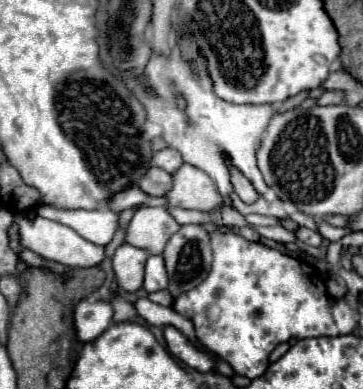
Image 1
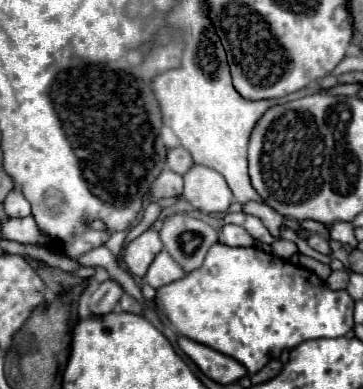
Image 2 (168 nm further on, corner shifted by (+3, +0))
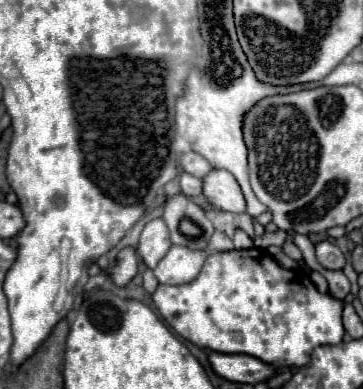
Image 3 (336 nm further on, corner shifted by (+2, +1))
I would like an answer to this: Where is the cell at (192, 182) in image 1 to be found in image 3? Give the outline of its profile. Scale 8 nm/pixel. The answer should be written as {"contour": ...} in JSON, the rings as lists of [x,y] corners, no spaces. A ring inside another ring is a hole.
{"contour":[[[212,170],[204,178],[204,196],[218,210],[226,210],[234,214],[246,212],[244,194],[240,192],[236,178],[228,170]]]}

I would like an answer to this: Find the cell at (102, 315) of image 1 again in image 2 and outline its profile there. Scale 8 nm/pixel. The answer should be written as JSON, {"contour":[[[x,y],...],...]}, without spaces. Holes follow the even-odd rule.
{"contour":[[[105,281],[101,283],[93,295],[91,295],[91,301],[89,301],[89,311],[91,311],[91,317],[103,317],[103,313],[111,313],[121,297],[123,289],[115,283],[115,281]]]}

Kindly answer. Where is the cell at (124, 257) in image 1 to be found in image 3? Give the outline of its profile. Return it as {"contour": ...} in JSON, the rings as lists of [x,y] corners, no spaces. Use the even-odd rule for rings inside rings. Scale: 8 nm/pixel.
{"contour":[[[162,218],[150,220],[142,234],[140,234],[140,244],[138,244],[138,256],[144,260],[148,268],[156,268],[156,264],[166,256],[168,248],[172,242],[168,240],[168,228]]]}

